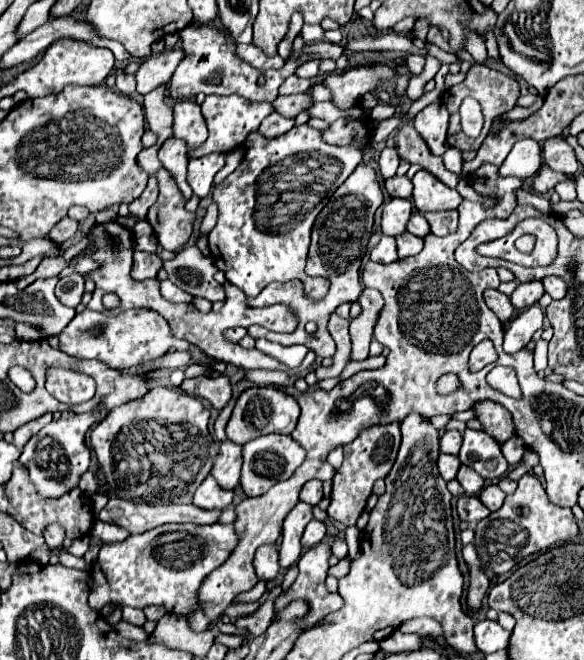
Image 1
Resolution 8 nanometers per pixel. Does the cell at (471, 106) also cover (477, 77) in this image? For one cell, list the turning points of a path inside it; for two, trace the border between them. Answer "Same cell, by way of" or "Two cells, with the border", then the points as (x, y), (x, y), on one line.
Two cells, with the border (466, 133), (463, 133), (459, 113), (461, 103), (466, 97), (476, 99), (480, 106), (482, 106), (484, 128), (482, 128), (481, 132)

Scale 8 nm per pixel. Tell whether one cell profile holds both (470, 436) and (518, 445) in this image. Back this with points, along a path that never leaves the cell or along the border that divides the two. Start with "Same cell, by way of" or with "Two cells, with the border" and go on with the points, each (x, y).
Two cells, with the border (500, 443), (502, 454), (504, 455), (504, 458), (506, 458), (508, 464), (511, 467)

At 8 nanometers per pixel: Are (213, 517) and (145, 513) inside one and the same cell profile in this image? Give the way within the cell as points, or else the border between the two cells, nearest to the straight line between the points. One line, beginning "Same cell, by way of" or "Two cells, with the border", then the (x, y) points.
Same cell, by way of (179, 509)

